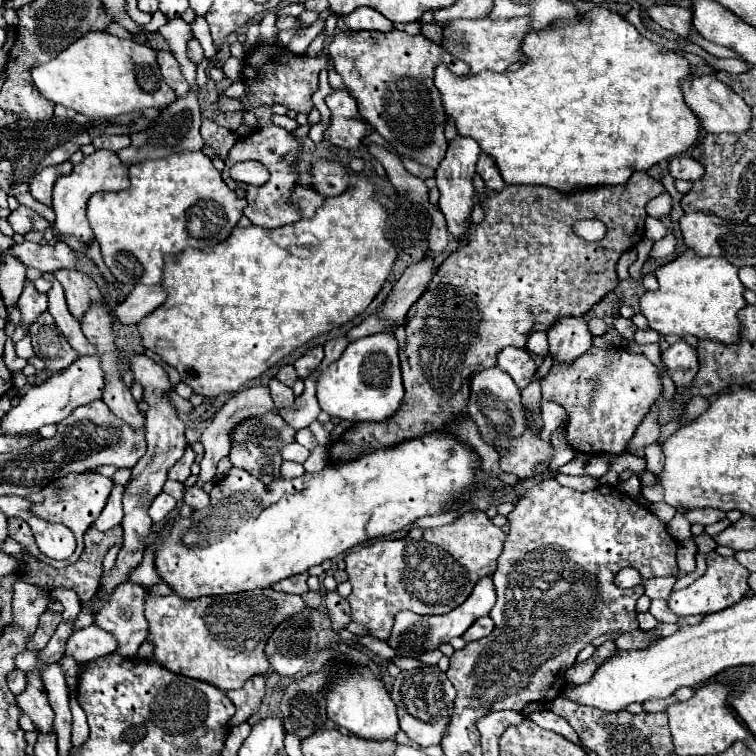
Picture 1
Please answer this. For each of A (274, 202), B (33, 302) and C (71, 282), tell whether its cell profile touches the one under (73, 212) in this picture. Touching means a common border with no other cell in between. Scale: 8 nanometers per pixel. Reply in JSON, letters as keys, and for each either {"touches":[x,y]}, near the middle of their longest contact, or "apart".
{"A":"apart","B":"apart","C":"apart"}

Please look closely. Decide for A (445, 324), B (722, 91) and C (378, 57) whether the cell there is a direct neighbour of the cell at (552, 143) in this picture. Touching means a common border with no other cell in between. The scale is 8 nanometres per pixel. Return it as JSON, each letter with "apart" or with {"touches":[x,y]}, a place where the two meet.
{"A":{"touches":[577,190]},"B":{"touches":[687,103]},"C":{"touches":[439,89]}}

